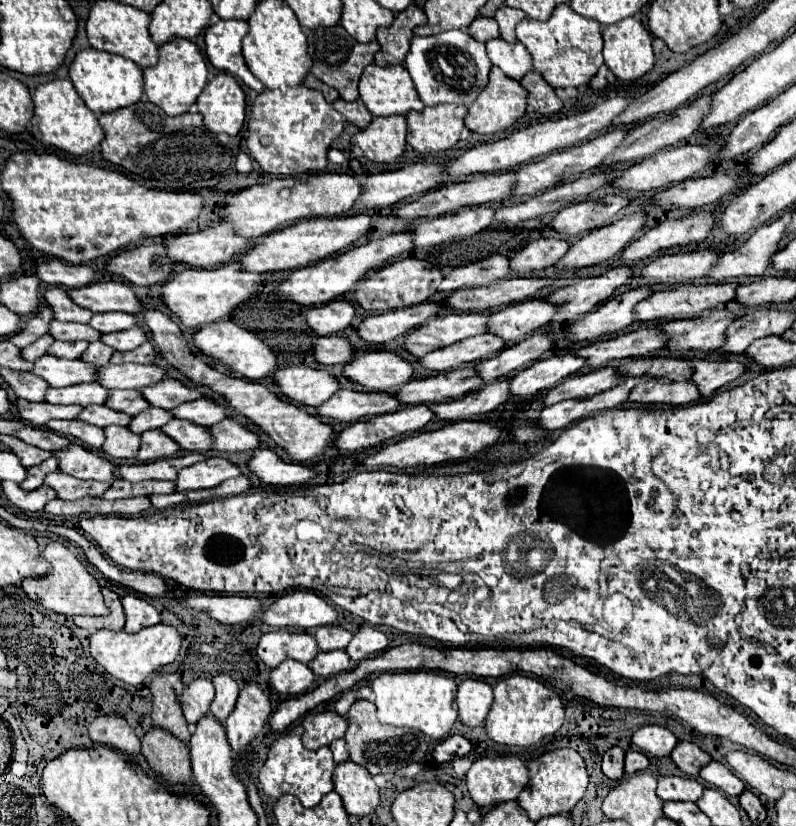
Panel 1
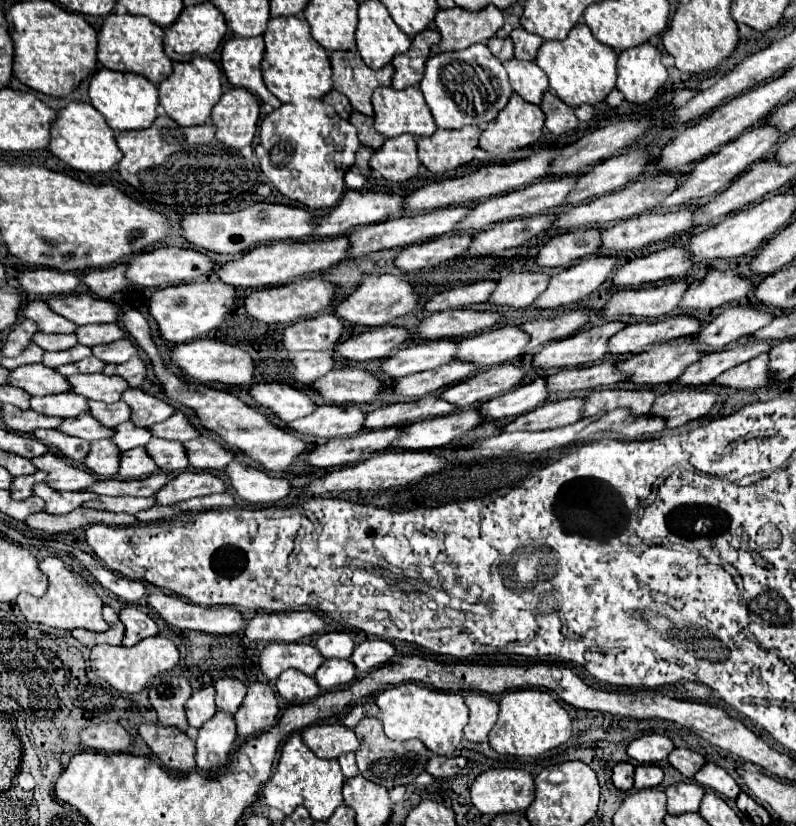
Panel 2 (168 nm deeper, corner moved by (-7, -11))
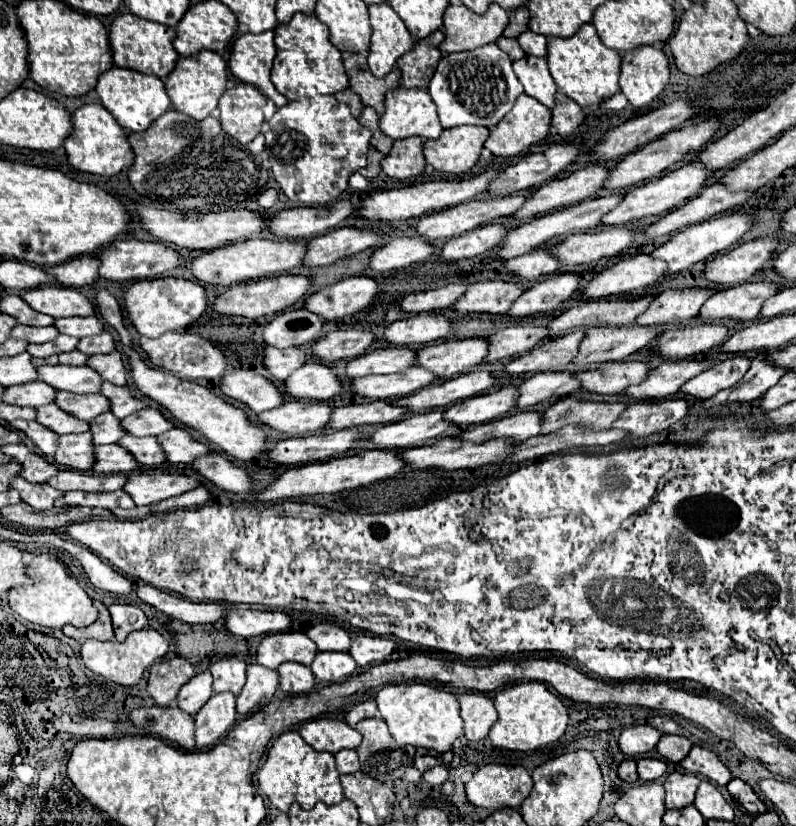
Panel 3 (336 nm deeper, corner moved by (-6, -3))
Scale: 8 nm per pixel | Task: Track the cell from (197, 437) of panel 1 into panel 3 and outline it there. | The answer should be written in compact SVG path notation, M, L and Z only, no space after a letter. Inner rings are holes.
M122 436L122 448L126 448L126 452L130 452L134 456L134 460L138 460L140 466L144 468L154 468L158 464L164 464L164 454L160 450L160 444L154 436L150 438L136 438L136 436Z

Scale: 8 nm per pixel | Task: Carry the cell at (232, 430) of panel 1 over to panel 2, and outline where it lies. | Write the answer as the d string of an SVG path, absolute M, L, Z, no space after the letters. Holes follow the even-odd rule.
M199 436L195 440L189 440L183 446L189 454L191 466L199 468L199 470L219 470L221 472L237 456L233 450L223 448L219 442L207 438L207 436Z

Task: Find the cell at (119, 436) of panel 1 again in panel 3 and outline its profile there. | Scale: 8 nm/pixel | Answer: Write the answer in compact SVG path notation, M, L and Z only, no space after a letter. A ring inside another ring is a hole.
M90 432L64 434L58 438L58 448L54 452L54 460L62 468L74 468L80 472L88 472L94 464L92 448L94 448L94 444L90 438Z

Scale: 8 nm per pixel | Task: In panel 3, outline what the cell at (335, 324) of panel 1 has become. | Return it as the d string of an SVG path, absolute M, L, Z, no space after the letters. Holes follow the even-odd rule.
M286 310L276 314L262 330L262 340L274 348L304 346L322 334L324 322L308 310Z

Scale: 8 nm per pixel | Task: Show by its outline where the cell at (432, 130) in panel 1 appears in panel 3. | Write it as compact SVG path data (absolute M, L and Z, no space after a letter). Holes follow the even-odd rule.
M458 126L444 130L438 140L424 142L426 162L438 172L460 176L478 162L488 136L490 132L478 126Z

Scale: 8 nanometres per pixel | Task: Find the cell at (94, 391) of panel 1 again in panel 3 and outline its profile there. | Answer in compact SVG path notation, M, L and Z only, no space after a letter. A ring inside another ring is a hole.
M34 380L30 384L8 386L4 396L2 396L2 402L14 404L14 406L32 406L32 408L36 408L36 406L54 402L54 396L56 396L54 388Z

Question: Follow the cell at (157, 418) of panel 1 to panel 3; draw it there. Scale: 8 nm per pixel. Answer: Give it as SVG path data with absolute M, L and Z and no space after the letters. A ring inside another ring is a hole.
M104 412L102 416L90 420L90 432L92 432L94 446L116 444L126 434L124 428L120 426L120 420L114 418L112 412Z

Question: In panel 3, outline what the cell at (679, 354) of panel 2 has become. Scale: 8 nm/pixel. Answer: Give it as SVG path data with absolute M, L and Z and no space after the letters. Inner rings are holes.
M610 362L598 370L574 374L580 380L580 390L592 394L618 394L630 384L642 382L650 372L646 362Z

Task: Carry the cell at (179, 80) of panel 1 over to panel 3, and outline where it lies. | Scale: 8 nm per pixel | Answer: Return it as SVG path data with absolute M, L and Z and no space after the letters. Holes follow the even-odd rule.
M202 50L196 56L178 58L174 72L166 78L166 92L172 100L172 106L178 112L194 120L204 120L218 106L218 100L226 90L226 82L228 82L228 72L226 72L224 58L210 50Z

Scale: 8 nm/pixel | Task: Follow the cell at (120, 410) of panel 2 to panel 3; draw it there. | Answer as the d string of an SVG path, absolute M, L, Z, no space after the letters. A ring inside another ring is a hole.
M58 392L54 402L64 412L70 412L78 420L86 420L86 422L92 420L94 416L100 416L102 412L110 410L110 402L102 394L78 396L78 394L72 394L72 392Z

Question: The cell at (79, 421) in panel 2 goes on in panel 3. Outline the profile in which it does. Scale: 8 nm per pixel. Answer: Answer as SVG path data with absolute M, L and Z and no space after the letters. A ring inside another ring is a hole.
M46 404L42 408L36 408L36 422L50 428L56 434L78 434L90 430L86 422L76 420L74 416L62 412L56 404Z

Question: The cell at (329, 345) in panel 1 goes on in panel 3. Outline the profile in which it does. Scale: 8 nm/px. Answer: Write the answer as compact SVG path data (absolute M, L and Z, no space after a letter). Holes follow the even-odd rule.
M264 346L264 368L276 378L276 380L286 380L286 376L290 376L296 368L300 368L306 362L306 354L300 348L272 348L272 346Z

